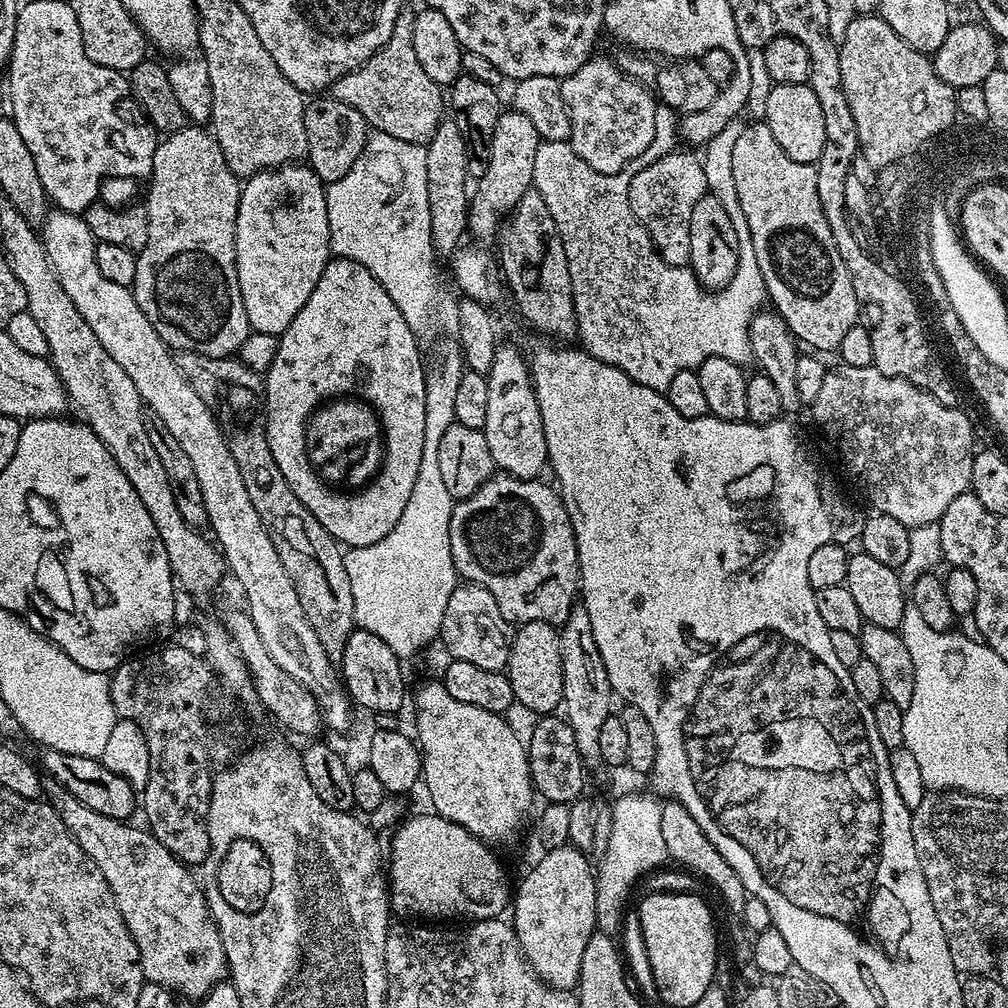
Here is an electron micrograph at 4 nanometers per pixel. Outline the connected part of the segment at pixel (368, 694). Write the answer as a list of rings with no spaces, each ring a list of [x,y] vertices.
[[[356,628],[350,634],[348,645],[342,661],[342,683],[351,699],[357,705],[369,708],[372,714],[387,712],[399,713],[404,704],[404,672],[400,669],[401,657],[386,646],[378,638],[378,634],[370,634],[364,628]]]

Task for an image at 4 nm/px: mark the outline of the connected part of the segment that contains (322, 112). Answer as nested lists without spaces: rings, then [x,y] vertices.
[[[312,98],[305,103],[304,121],[306,122],[307,163],[323,180],[325,185],[338,182],[358,162],[358,154],[366,146],[370,135],[368,123],[354,110],[354,106],[346,106],[346,102],[335,98]]]

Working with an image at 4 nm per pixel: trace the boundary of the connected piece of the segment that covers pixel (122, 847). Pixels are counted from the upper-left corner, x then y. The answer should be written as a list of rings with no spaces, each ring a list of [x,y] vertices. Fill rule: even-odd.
[[[52,782],[47,785],[46,796],[53,808],[59,812],[62,822],[66,826],[66,830],[70,830],[70,834],[78,842],[78,846],[82,846],[82,850],[86,850],[86,854],[90,854],[90,858],[98,866],[98,870],[102,870],[102,874],[106,878],[106,882],[110,886],[110,890],[114,894],[114,902],[118,906],[118,910],[122,914],[122,918],[126,922],[126,926],[130,930],[130,934],[134,938],[134,942],[138,946],[138,954],[140,955],[140,965],[144,971],[144,978],[147,983],[161,984],[166,986],[171,992],[179,994],[181,997],[189,996],[192,1002],[198,1001],[209,992],[215,984],[221,983],[228,976],[228,959],[226,958],[226,950],[222,946],[222,938],[220,932],[216,928],[216,923],[212,921],[212,915],[208,913],[208,903],[204,897],[204,890],[199,879],[196,880],[191,876],[189,865],[183,860],[177,860],[174,854],[170,854],[170,850],[166,850],[166,846],[162,846],[162,842],[158,842],[158,838],[154,838],[151,832],[143,827],[131,828],[131,823],[123,820],[115,820],[114,818],[106,818],[106,814],[98,814],[98,810],[90,810],[90,806],[82,806],[82,802],[78,802],[78,798],[74,798],[74,794],[70,794],[62,785]]]

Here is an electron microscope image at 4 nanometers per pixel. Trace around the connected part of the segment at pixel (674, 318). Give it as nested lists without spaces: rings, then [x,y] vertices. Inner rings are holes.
[[[657,107],[654,142],[650,142],[650,146],[646,146],[646,150],[642,150],[642,154],[631,160],[626,168],[614,174],[602,174],[586,166],[586,162],[576,156],[568,140],[546,140],[538,146],[538,154],[534,154],[532,179],[535,191],[546,198],[546,206],[550,206],[550,214],[554,214],[558,234],[566,250],[579,343],[594,358],[613,364],[634,378],[634,382],[662,393],[667,393],[670,381],[678,370],[699,369],[706,358],[730,358],[730,362],[747,365],[746,362],[753,359],[748,327],[757,312],[765,307],[764,292],[766,296],[766,282],[750,248],[739,256],[739,266],[729,284],[709,291],[700,284],[690,267],[672,268],[663,260],[647,230],[638,222],[634,210],[630,210],[628,191],[632,174],[673,151],[672,136],[674,140],[672,109]]]

